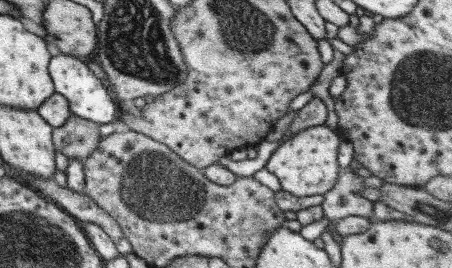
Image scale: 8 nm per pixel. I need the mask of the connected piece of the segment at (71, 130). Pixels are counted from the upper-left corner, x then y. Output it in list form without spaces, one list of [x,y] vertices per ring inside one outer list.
[[[70,115],[62,126],[51,130],[51,141],[56,151],[68,159],[84,160],[100,140],[98,126],[94,122]]]

